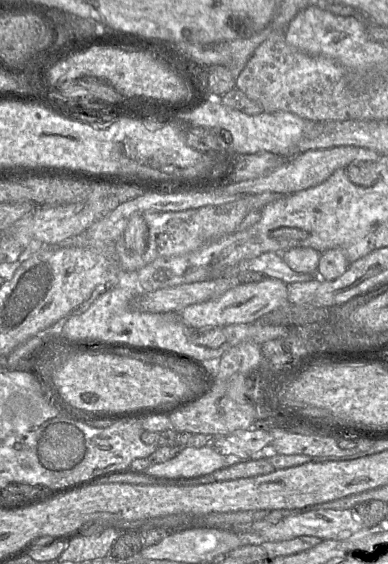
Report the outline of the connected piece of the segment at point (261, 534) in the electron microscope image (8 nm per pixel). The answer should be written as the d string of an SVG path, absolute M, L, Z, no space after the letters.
M318 509L312 510L300 515L289 516L283 518L275 524L267 522L265 519L256 521L251 524L251 541L254 542L271 542L271 541L285 541L299 536L315 536L322 540L348 540L358 532L365 532L372 529L366 529L353 515L351 509L335 510L335 509Z

